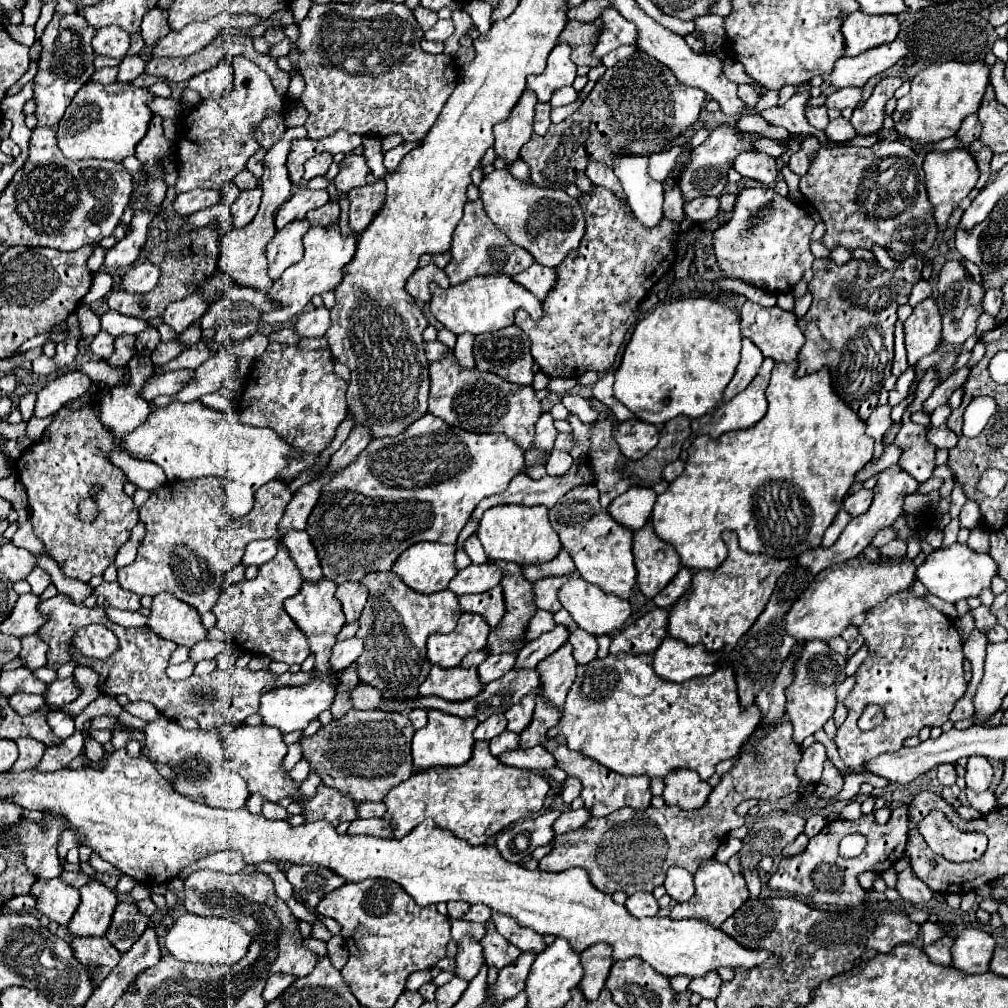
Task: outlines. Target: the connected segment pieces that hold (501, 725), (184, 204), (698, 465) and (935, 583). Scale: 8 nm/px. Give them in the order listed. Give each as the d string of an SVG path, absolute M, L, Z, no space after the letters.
M494 714L494 718L488 718L486 722L482 722L476 732L474 738L476 740L492 740L496 736L500 736L506 730L506 716L504 714Z
M196 188L196 190L190 190L190 192L178 194L178 198L174 202L174 210L180 216L190 216L190 214L194 214L198 210L220 204L222 196L224 194L220 190L200 190L200 188Z
M792 362L792 364L778 364L778 368L772 370L772 376L770 376L770 382L768 382L768 388L766 388L766 400L768 400L768 412L766 416L752 428L732 430L732 432L726 432L722 434L718 440L712 440L710 436L698 436L694 438L692 446L688 448L688 462L686 462L686 468L684 472L668 484L666 492L662 492L654 504L654 510L652 510L652 522L654 522L654 534L672 544L682 560L682 564L690 570L716 570L720 568L720 564L724 562L724 542L720 538L720 534L724 530L734 530L740 538L740 548L746 550L746 552L766 552L770 556L776 556L776 558L794 558L794 556L800 556L802 552L810 550L810 548L818 548L820 542L822 542L822 536L826 532L826 528L832 524L834 516L838 514L840 506L842 506L842 498L846 496L848 488L852 486L854 482L854 474L866 464L872 460L874 456L874 440L866 434L866 422L858 418L858 414L854 414L854 410L850 406L846 406L846 402L842 402L838 398L838 394L834 392L832 388L832 378L830 378L830 370L828 368L822 368L810 376L804 376L804 378L798 378L796 376L796 368L798 368L798 362Z
M952 544L948 548L934 550L926 556L924 564L916 570L916 580L920 580L930 594L946 600L946 602L958 602L962 598L978 596L984 588L990 586L994 574L998 574L996 562L990 558L990 554L978 554L970 550L966 544Z

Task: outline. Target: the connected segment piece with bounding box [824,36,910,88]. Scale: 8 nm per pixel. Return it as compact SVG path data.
M896 38L894 42L886 46L870 48L858 56L844 56L836 62L832 74L826 74L826 82L830 82L836 88L844 86L864 86L872 76L882 74L890 66L894 66L898 60L906 58L910 50L908 38Z

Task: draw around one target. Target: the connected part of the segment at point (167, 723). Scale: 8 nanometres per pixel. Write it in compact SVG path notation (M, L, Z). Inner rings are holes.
M160 716L152 722L146 722L144 728L146 734L146 758L168 764L176 772L176 782L172 784L174 790L186 796L194 796L204 800L210 806L222 806L222 808L242 808L250 796L246 782L228 770L224 766L222 758L222 742L220 742L220 730L184 730L176 722Z

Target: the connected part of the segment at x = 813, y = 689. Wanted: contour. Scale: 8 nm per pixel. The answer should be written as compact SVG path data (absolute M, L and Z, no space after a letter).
M810 640L804 646L802 658L798 660L794 672L794 682L790 684L790 690L786 690L786 712L794 724L794 742L798 746L806 736L812 736L814 732L822 730L824 722L832 718L832 712L836 708L836 686L846 678L844 668L846 658L834 654L822 640Z

